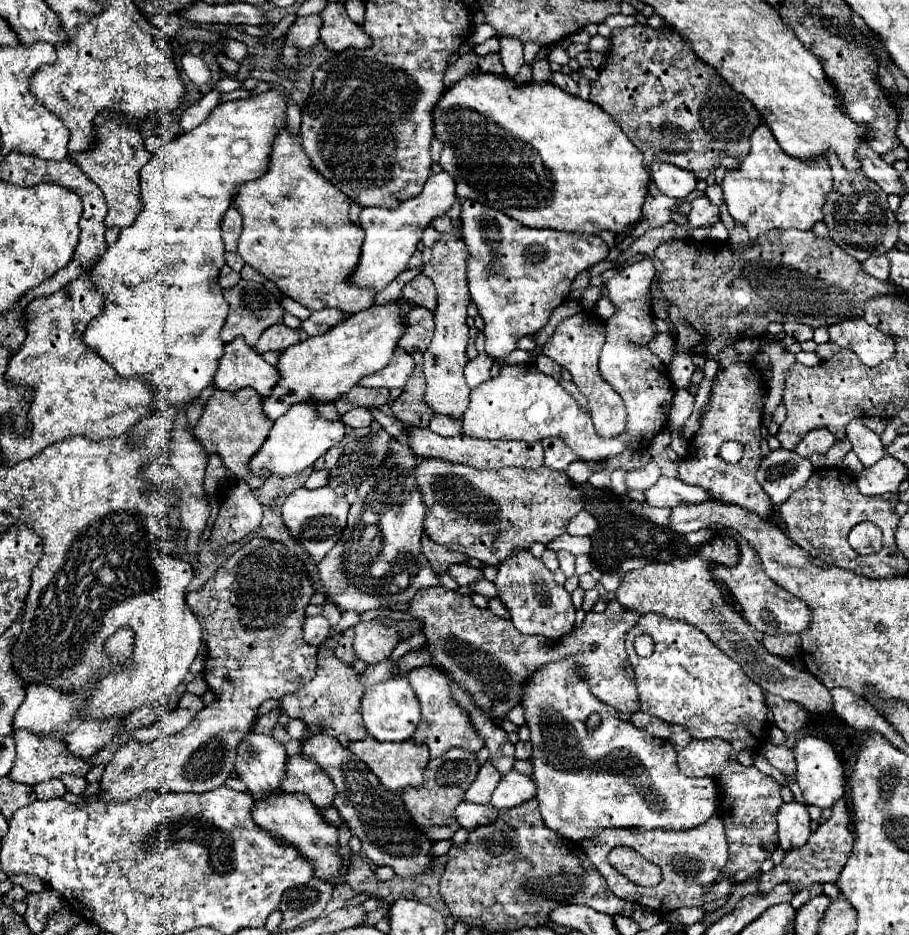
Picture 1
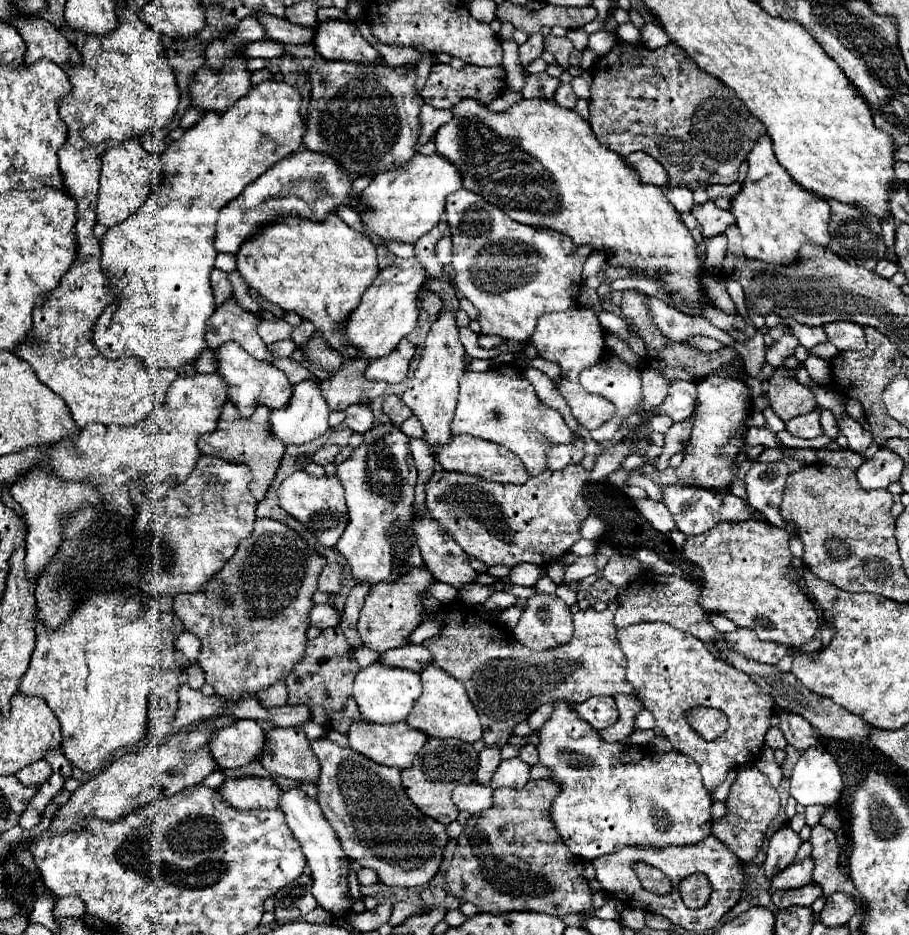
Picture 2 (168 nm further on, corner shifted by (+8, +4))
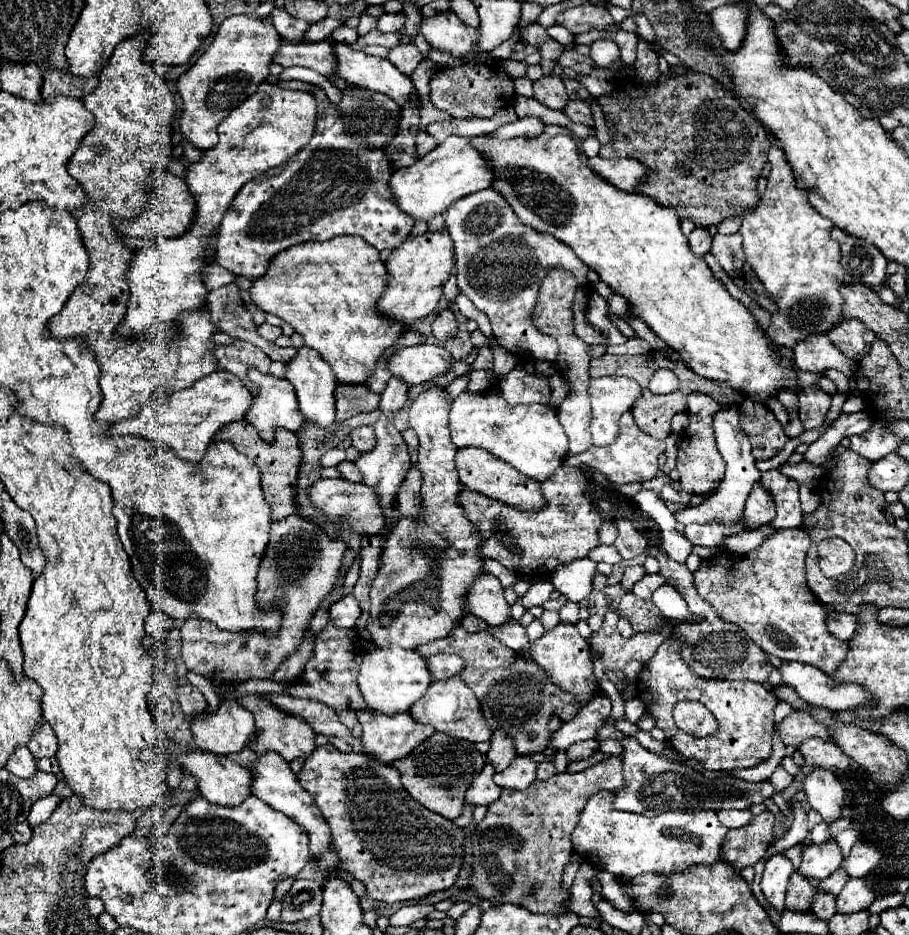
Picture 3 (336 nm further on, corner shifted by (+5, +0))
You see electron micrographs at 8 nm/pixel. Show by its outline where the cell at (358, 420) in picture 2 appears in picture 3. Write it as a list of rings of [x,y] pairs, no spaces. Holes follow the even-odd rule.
[[[362,426],[362,428],[356,428],[352,434],[350,434],[350,440],[352,440],[352,446],[364,454],[368,450],[372,450],[376,446],[376,436],[374,436],[374,428],[372,426]]]

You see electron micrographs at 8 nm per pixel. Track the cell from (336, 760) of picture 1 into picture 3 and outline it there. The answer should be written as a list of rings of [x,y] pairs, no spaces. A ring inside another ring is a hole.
[[[326,744],[316,748],[306,758],[304,768],[296,778],[300,786],[312,796],[316,808],[330,826],[330,842],[338,856],[338,868],[364,882],[372,900],[388,904],[406,902],[454,886],[464,860],[464,830],[452,820],[418,804],[404,790],[400,774],[394,766],[382,764],[364,754],[342,754],[334,750],[334,746]]]

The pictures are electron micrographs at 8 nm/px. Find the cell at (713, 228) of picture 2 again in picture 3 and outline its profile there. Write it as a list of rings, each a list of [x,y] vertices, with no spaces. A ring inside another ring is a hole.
[[[738,232],[732,236],[716,234],[712,240],[712,254],[730,278],[742,276],[742,266],[746,258],[742,250],[742,236]]]

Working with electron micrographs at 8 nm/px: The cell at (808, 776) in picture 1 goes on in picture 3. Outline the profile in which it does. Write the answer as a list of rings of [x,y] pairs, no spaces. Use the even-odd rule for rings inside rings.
[[[814,768],[804,778],[802,790],[808,796],[810,806],[822,816],[826,824],[832,824],[840,818],[844,806],[844,788],[832,770]]]

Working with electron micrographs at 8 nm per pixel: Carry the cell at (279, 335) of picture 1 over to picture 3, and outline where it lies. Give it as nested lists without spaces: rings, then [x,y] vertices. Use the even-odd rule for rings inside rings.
[[[264,322],[264,324],[258,326],[258,334],[260,334],[262,338],[266,338],[266,340],[276,340],[278,336],[282,336],[282,328],[270,326],[268,322]]]

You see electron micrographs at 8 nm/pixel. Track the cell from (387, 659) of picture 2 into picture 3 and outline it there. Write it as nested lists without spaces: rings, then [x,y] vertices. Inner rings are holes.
[[[434,654],[428,658],[428,670],[436,680],[446,680],[464,670],[464,660],[456,654]]]

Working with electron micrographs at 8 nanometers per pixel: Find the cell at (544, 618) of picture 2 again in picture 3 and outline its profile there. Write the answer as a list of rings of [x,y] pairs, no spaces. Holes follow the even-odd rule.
[[[558,624],[554,630],[548,630],[538,642],[530,644],[532,660],[548,674],[550,682],[560,686],[564,692],[570,692],[578,698],[578,704],[588,704],[600,690],[594,678],[594,664],[590,644],[580,636],[574,624]]]

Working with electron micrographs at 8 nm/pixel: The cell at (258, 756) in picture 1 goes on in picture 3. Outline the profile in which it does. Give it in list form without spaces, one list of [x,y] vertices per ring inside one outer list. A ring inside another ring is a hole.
[[[222,700],[216,712],[202,712],[190,720],[194,742],[218,756],[242,752],[254,736],[254,716],[236,700]]]

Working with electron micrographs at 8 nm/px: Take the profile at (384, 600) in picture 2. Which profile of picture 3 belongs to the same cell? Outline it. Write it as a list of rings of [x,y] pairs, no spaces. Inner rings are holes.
[[[430,388],[422,392],[410,406],[410,426],[418,434],[420,448],[418,448],[418,468],[422,470],[422,510],[416,518],[400,516],[396,526],[386,534],[380,568],[370,588],[370,624],[372,642],[376,646],[402,646],[402,648],[418,648],[430,640],[446,638],[462,618],[468,616],[466,612],[466,592],[474,584],[476,576],[486,574],[484,570],[484,556],[480,552],[482,538],[476,526],[468,520],[466,512],[458,502],[458,494],[462,492],[462,484],[458,480],[458,472],[454,468],[456,446],[450,442],[448,430],[448,412],[450,400],[444,388]]]

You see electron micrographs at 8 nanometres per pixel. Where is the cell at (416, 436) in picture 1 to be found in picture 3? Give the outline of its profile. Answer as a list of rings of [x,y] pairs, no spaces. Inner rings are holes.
[[[478,448],[458,450],[458,454],[456,454],[456,470],[458,470],[460,482],[466,488],[476,490],[476,492],[480,492],[480,494],[484,494],[484,496],[488,496],[492,500],[514,506],[516,510],[536,512],[546,504],[544,496],[540,494],[540,484],[538,482],[534,482],[532,478],[522,476],[508,462],[502,462],[502,460],[494,458],[494,454],[486,454],[486,450],[478,450]]]

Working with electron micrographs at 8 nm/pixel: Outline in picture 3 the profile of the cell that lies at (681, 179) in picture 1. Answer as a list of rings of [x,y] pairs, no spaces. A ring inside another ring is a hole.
[[[600,156],[590,158],[590,170],[596,172],[602,180],[610,182],[618,190],[624,192],[634,192],[638,182],[642,182],[642,170],[644,164],[632,158],[622,158],[622,160],[606,160]]]

